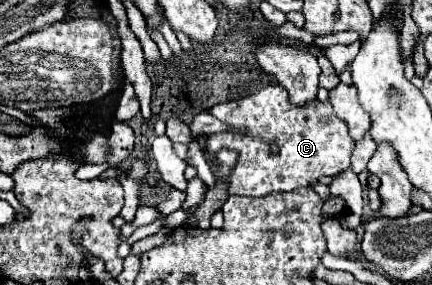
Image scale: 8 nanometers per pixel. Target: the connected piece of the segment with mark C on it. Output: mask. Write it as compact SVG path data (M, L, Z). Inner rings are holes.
M271 84L245 98L215 104L207 112L231 128L229 132L207 134L203 140L215 178L219 178L221 168L217 152L221 148L237 152L237 162L227 178L229 194L265 196L269 192L291 192L293 188L317 182L321 176L333 176L349 168L355 144L347 134L345 122L337 120L329 104L319 100L309 104L309 108L289 104L289 96L279 84ZM273 146L277 146L277 152L273 152Z

